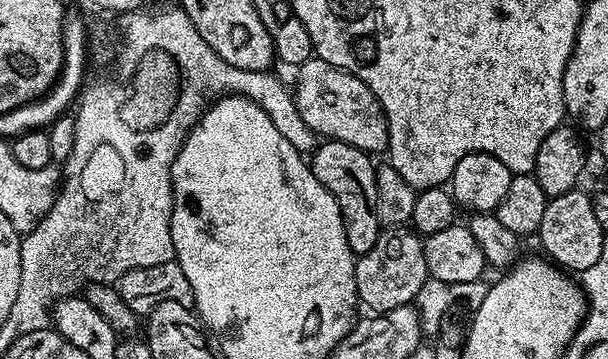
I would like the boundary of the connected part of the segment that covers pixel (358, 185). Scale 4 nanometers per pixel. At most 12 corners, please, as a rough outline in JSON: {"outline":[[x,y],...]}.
{"outline":[[324,139],[309,156],[341,210],[356,257],[381,231],[376,165],[357,146]]}

